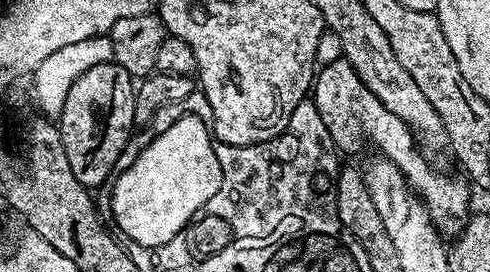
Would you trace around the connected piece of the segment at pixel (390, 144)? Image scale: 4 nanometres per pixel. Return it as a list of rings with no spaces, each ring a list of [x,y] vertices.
[[[341,57],[335,63],[318,67],[313,79],[313,101],[317,112],[321,112],[321,120],[325,120],[325,128],[329,128],[329,136],[340,151],[355,150],[362,138],[372,138],[379,149],[376,151],[393,164],[397,164],[411,189],[422,198],[440,231],[444,235],[458,235],[465,225],[464,219],[468,217],[472,187],[462,177],[450,178],[427,163],[428,155],[421,152],[417,139],[405,124],[405,120],[389,112],[389,108],[385,108],[385,104],[381,104],[381,100],[377,100],[377,96],[369,92],[369,88],[365,88],[361,76],[357,76],[346,58]]]

